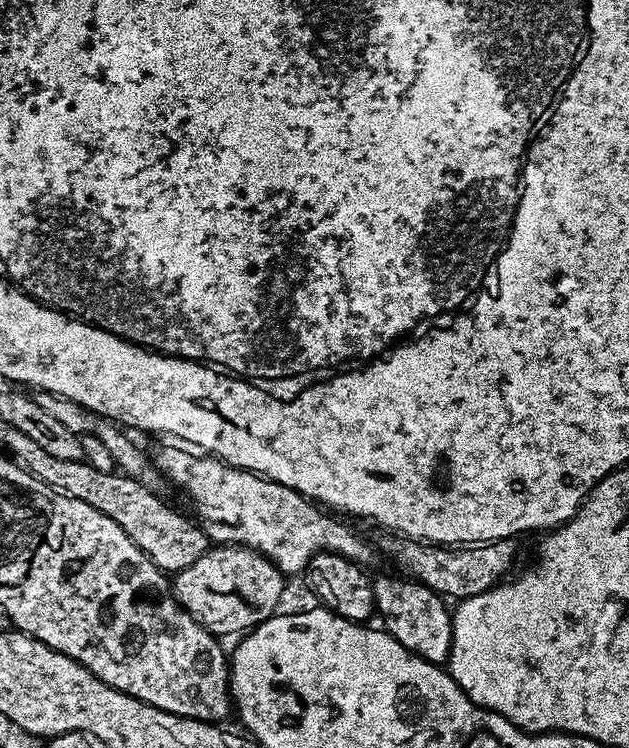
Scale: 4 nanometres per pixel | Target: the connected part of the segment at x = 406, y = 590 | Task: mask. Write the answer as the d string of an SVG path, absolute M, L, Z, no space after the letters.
M380 576L372 580L372 593L376 599L376 612L378 616L384 619L383 627L398 642L402 642L402 646L406 646L406 650L410 650L415 656L420 656L424 660L429 660L431 664L443 665L447 661L450 654L450 646L452 645L452 612L447 608L445 597L427 588L411 578L399 580L396 576Z

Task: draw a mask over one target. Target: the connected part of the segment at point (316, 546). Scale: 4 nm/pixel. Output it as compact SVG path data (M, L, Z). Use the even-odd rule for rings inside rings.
M176 447L180 448L164 448L154 456L155 467L163 479L165 476L192 499L195 515L203 521L209 541L255 549L284 574L303 573L310 558L318 552L337 552L361 566L368 566L378 556L371 539L363 540L350 525L339 524L324 513L327 511L323 507L310 502L296 489L249 472L247 468L235 468L211 454L197 454L187 447Z

